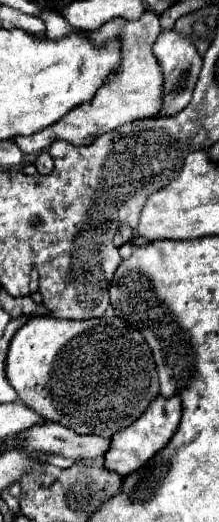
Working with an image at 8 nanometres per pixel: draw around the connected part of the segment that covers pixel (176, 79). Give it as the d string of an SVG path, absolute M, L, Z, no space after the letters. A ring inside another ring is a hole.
M174 29L160 33L160 37L154 43L154 53L156 53L156 59L160 61L160 67L164 69L164 87L166 87L164 89L164 109L160 115L170 117L170 115L180 113L190 103L194 85L202 69L202 57L196 45L188 37L184 37L184 33L178 33Z

